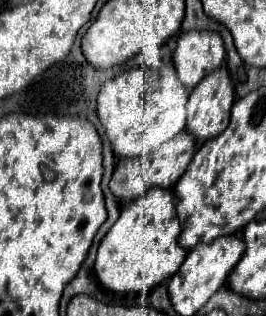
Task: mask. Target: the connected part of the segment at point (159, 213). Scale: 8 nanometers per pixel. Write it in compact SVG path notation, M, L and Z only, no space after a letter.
M152 187L148 195L128 203L98 247L94 274L99 284L115 293L148 295L156 285L170 279L182 265L186 251L178 243L180 221L174 191Z

